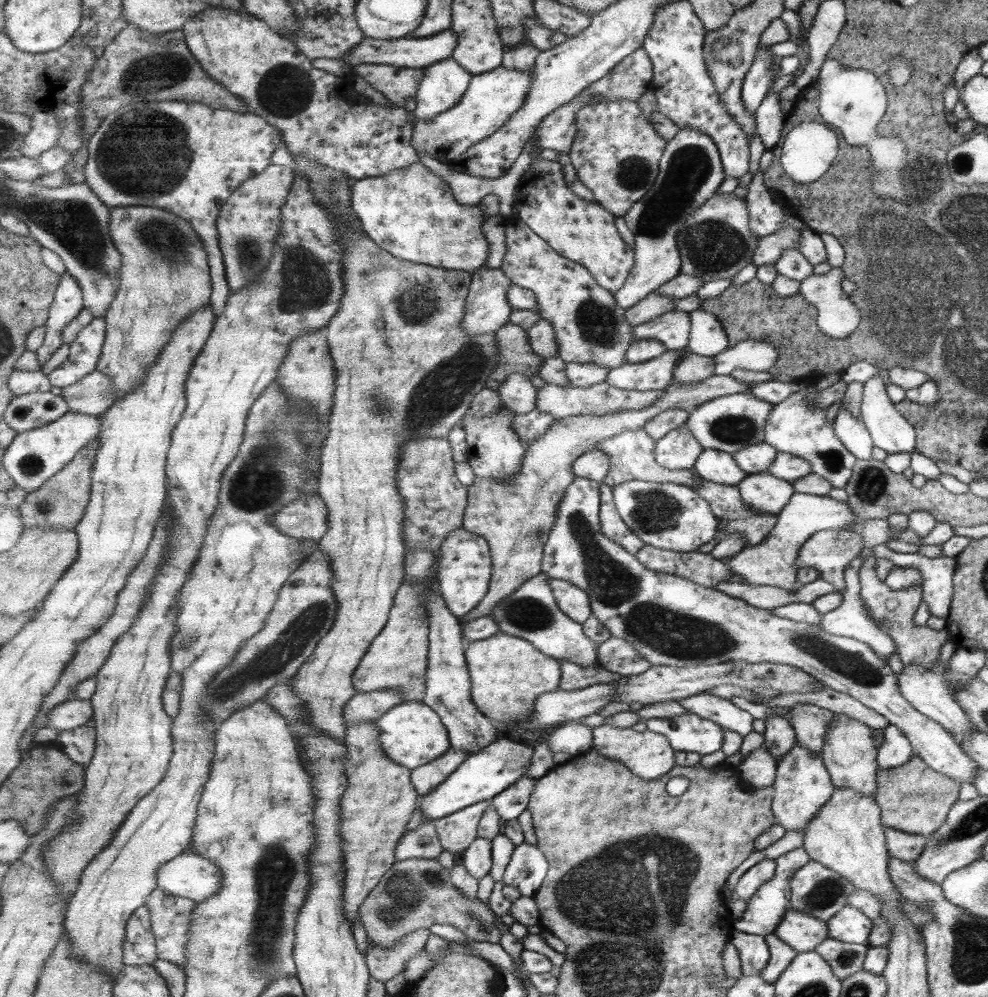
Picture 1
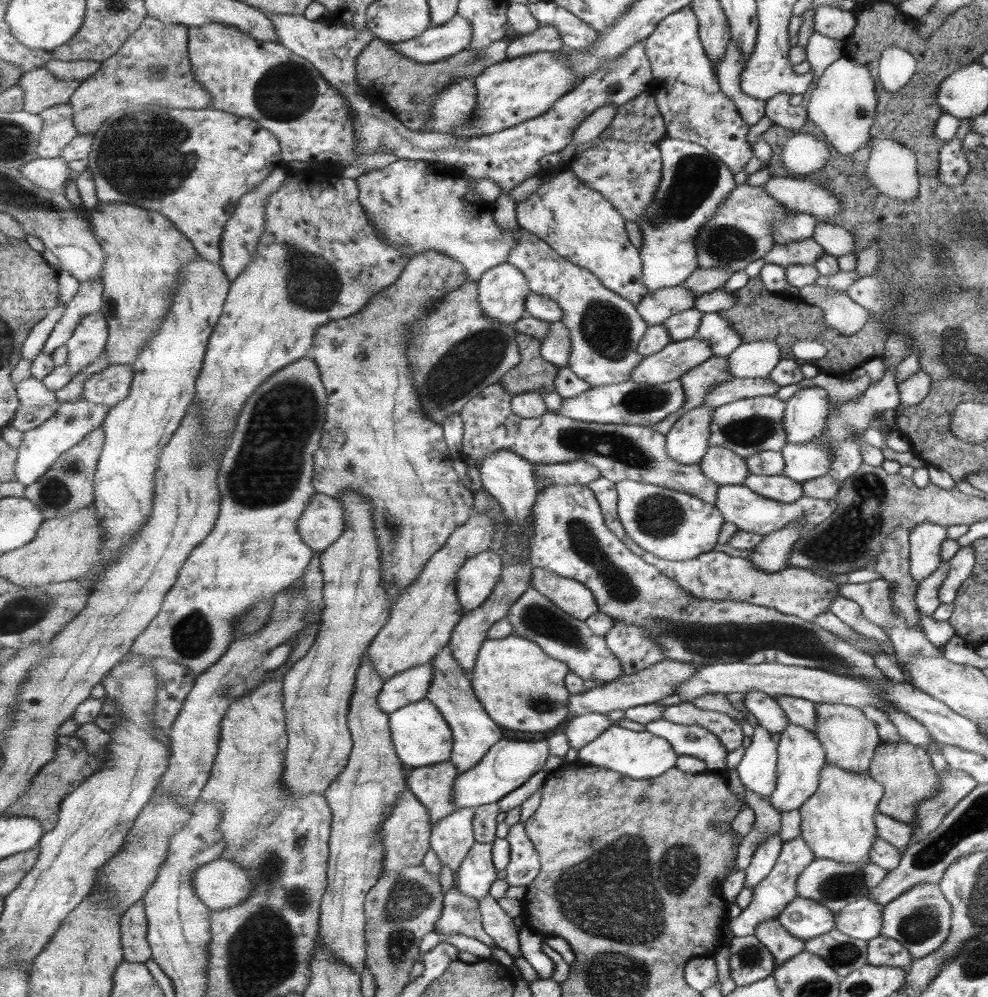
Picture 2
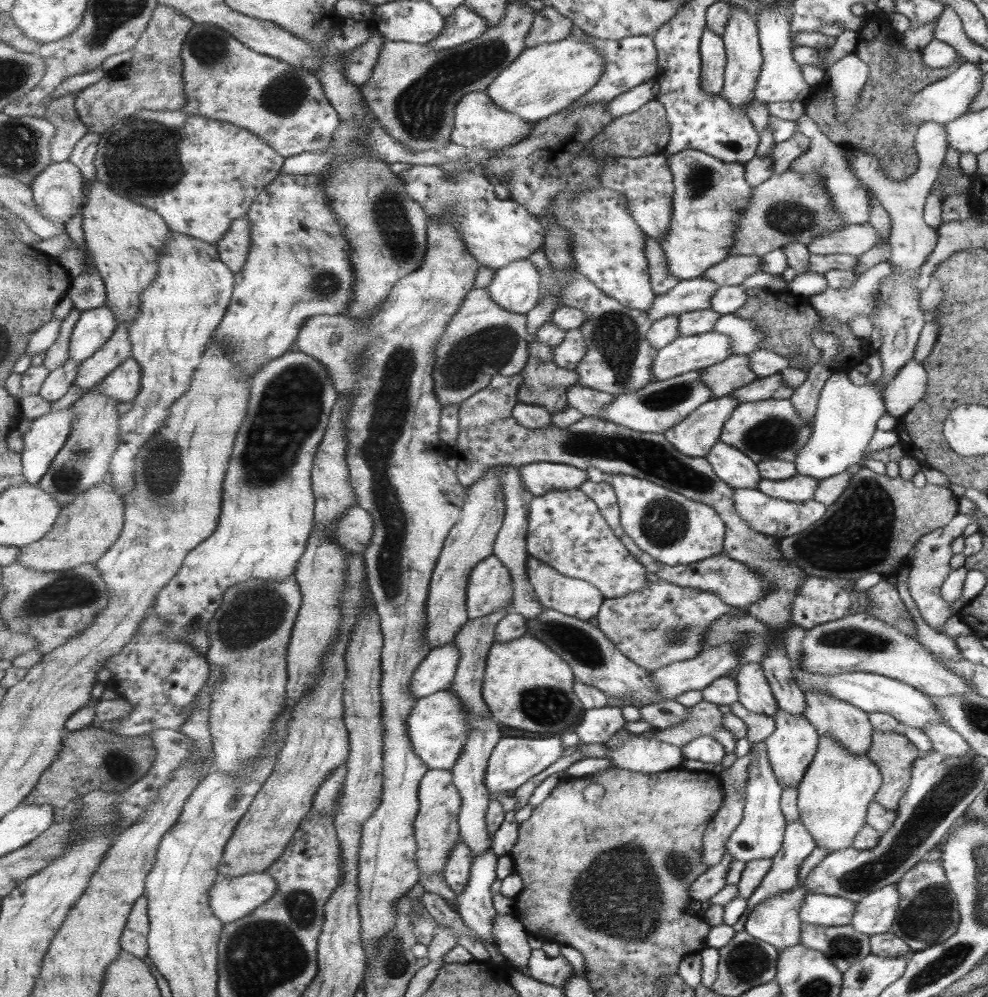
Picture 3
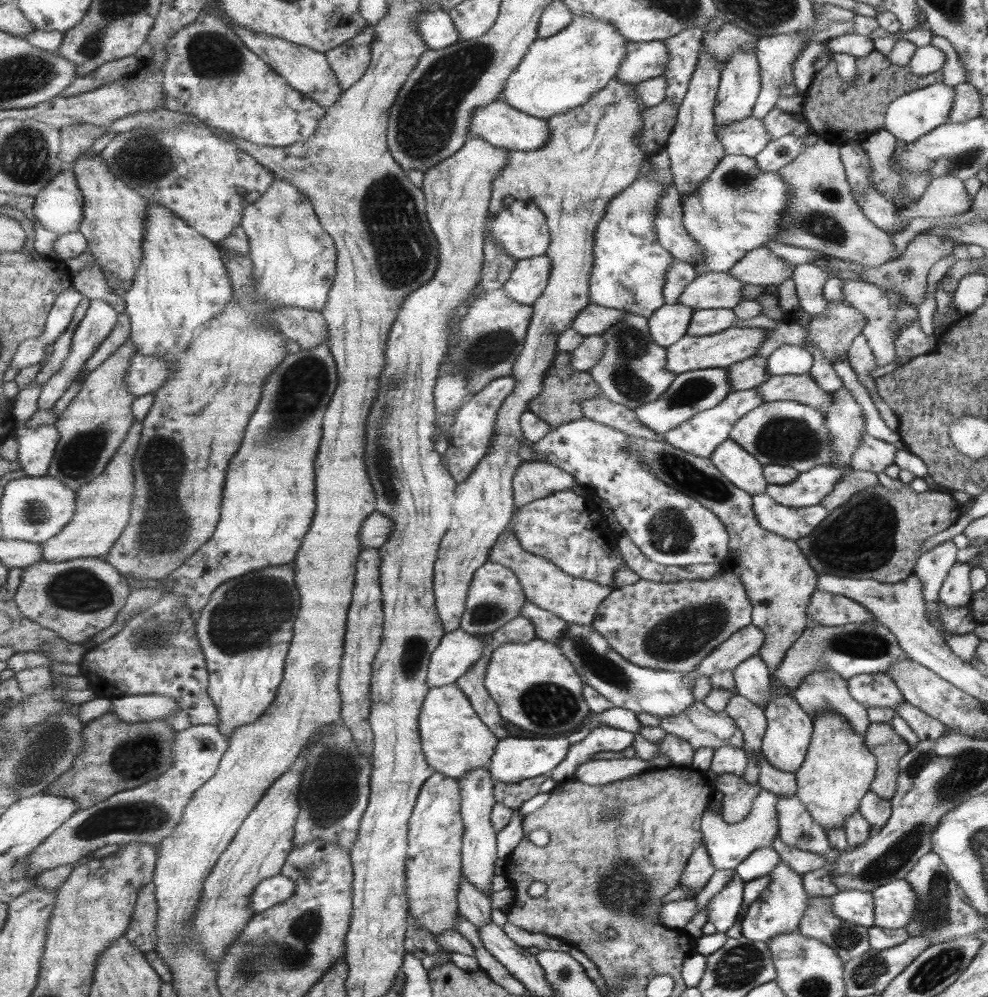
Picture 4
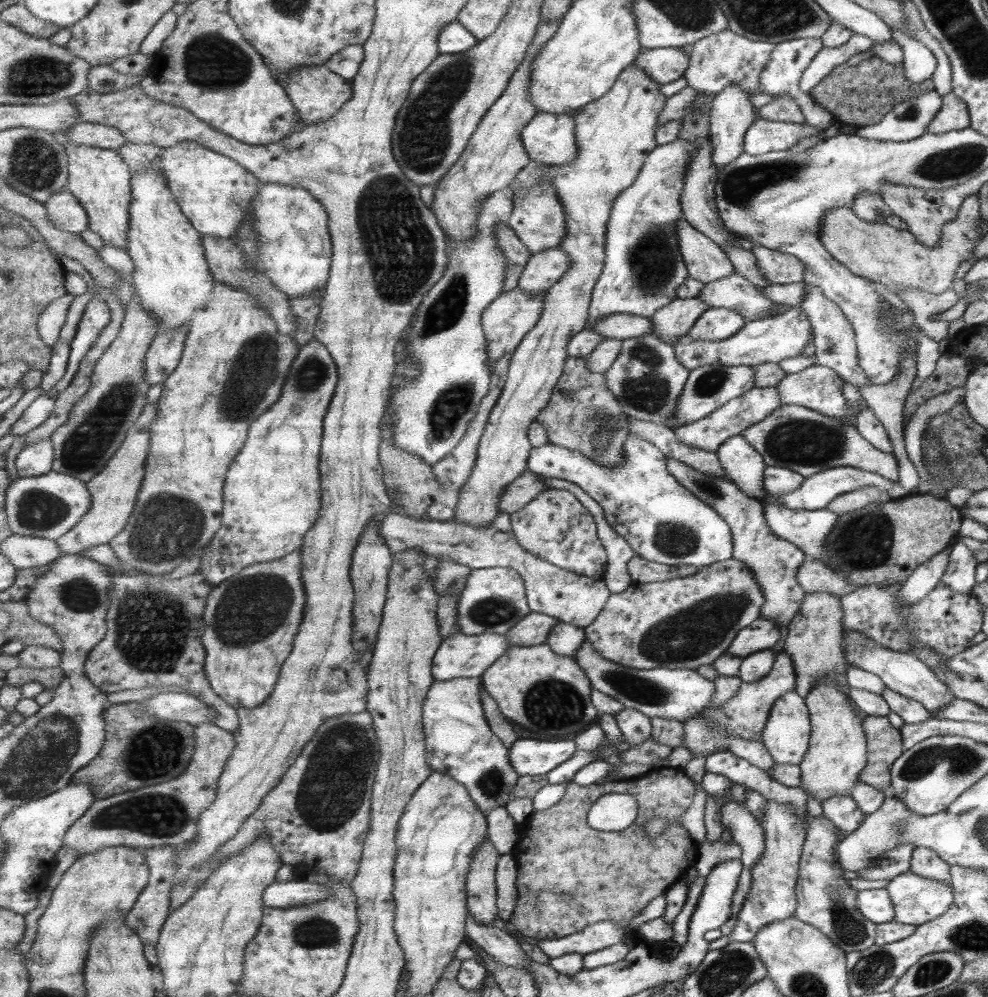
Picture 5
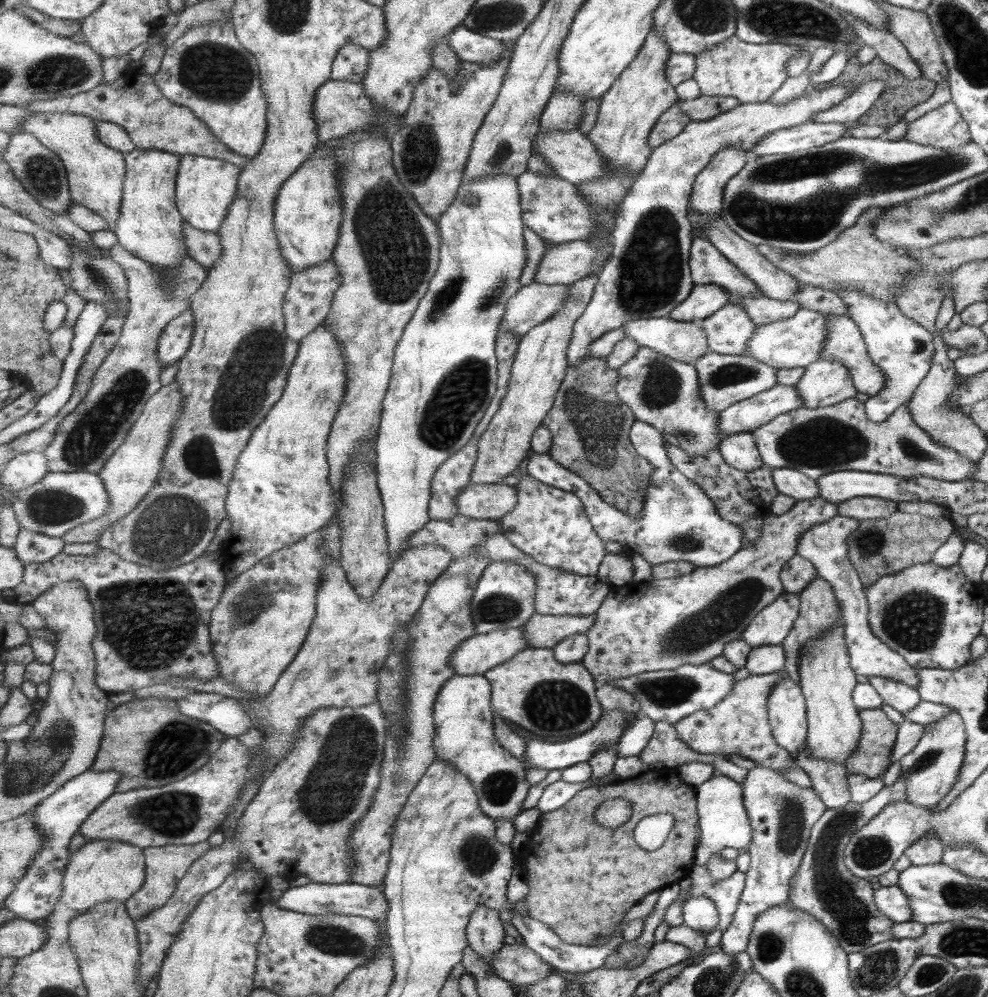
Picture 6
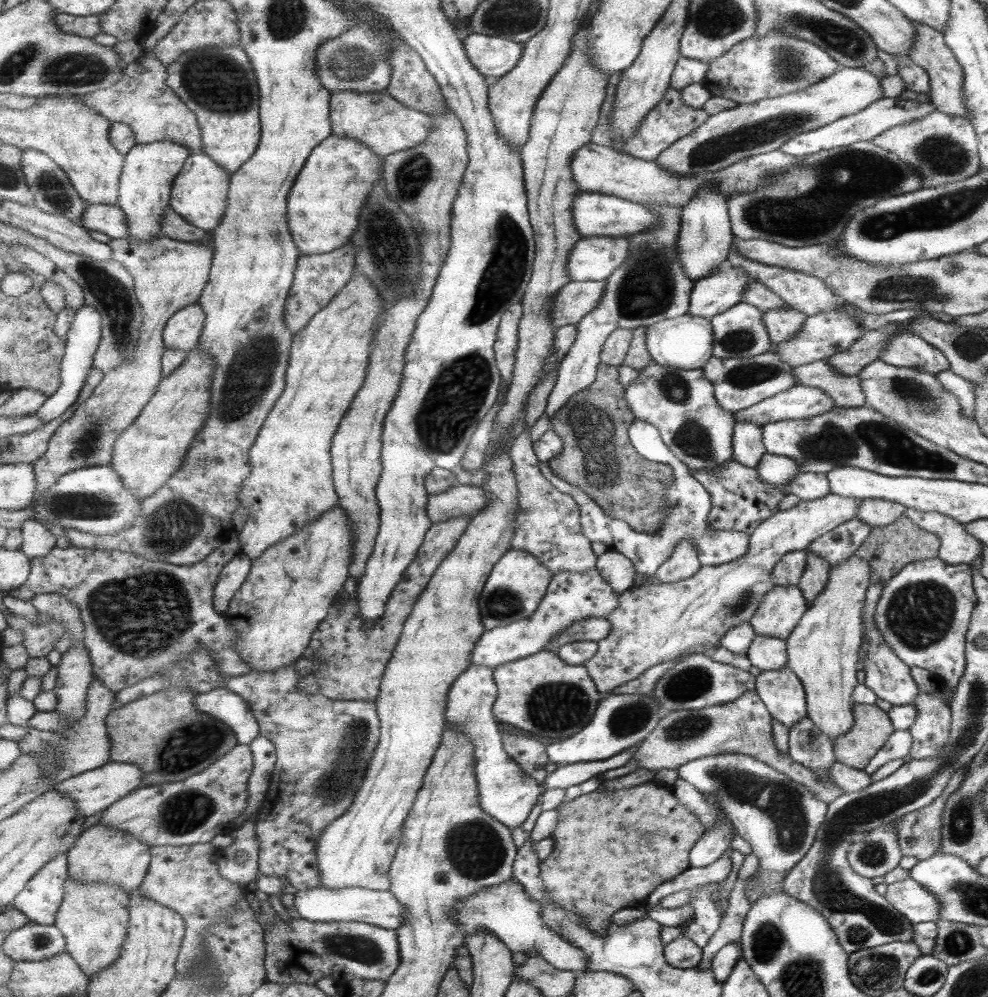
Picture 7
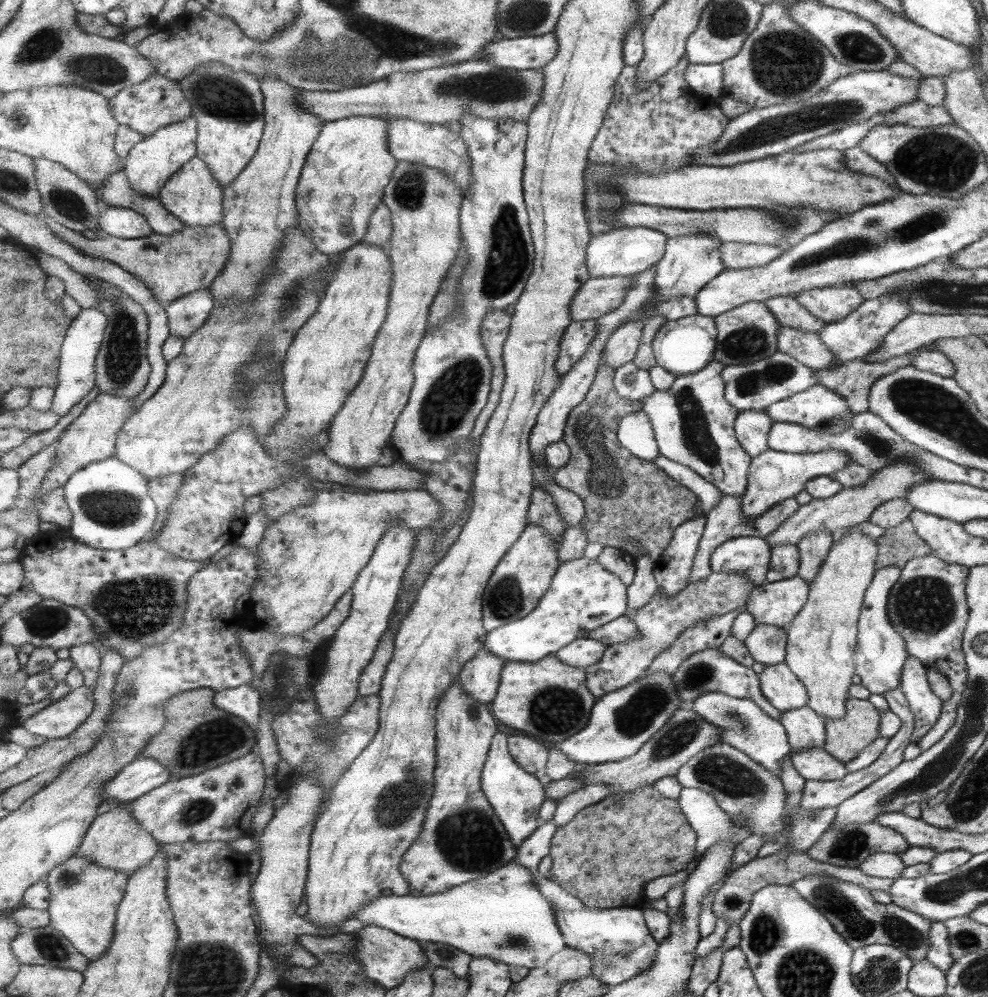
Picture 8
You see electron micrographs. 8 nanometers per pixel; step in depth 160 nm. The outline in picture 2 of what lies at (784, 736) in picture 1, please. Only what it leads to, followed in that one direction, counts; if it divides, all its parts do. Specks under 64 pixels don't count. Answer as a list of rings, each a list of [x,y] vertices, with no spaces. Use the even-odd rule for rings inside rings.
[[[746,692],[744,704],[755,717],[757,724],[765,728],[773,738],[776,738],[789,723],[774,697],[767,696],[764,692]]]

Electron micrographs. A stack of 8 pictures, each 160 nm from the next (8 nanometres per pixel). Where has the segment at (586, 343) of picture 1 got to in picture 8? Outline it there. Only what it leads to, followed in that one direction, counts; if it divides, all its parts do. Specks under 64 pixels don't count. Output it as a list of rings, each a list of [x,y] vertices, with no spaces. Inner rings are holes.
[[[714,358],[703,370],[677,376],[669,390],[656,390],[652,396],[641,402],[644,404],[643,411],[651,419],[663,457],[691,469],[727,495],[744,497],[753,459],[745,452],[736,436],[736,420],[740,410],[726,396],[726,382],[722,377],[724,370],[726,364]]]

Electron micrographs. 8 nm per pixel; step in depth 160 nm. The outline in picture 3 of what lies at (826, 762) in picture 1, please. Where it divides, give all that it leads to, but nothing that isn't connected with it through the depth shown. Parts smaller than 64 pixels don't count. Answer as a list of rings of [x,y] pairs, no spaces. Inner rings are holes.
[[[813,691],[805,692],[806,710],[803,712],[805,720],[817,729],[819,735],[834,738],[848,753],[863,755],[871,744],[872,726],[868,722],[867,713],[852,704],[836,699],[831,695],[822,695]]]

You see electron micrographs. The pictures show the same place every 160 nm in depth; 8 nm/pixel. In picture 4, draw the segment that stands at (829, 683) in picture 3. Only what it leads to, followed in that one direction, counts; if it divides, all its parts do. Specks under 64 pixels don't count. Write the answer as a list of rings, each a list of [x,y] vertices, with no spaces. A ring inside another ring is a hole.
[[[885,673],[856,674],[846,679],[846,685],[851,698],[865,708],[880,706],[894,711],[896,704],[903,701],[899,689]]]

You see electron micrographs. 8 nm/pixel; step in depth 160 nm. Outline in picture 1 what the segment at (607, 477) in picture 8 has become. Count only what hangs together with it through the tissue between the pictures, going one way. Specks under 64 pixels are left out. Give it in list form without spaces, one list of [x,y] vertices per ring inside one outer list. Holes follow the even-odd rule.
[[[508,322],[495,335],[499,339],[500,363],[487,381],[487,388],[497,391],[516,372],[531,379],[542,370],[544,360],[534,351],[525,328]]]

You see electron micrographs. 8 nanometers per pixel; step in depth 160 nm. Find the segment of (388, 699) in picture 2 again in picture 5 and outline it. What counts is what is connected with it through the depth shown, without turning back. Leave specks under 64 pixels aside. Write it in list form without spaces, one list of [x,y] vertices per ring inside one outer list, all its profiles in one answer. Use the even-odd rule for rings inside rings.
[[[463,632],[452,634],[441,643],[439,650],[434,656],[434,678],[437,681],[446,681],[481,677],[489,667],[494,666],[506,654],[510,647],[511,644],[506,635],[495,634],[495,632],[486,632],[482,635],[473,636]]]

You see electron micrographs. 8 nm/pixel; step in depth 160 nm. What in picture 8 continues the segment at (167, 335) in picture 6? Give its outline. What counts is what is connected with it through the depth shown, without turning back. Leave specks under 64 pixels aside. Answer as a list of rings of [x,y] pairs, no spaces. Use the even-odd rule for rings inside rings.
[[[202,288],[171,301],[165,308],[171,334],[188,339],[206,323],[215,307],[214,292],[210,288]]]

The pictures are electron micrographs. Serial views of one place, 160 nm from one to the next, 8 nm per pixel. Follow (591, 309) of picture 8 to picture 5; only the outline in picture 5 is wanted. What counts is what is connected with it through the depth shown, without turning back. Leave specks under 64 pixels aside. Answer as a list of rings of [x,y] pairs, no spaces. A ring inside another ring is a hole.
[[[516,286],[513,290],[505,291],[487,307],[482,321],[486,330],[488,340],[488,351],[490,360],[488,360],[488,369],[490,373],[494,372],[494,364],[497,359],[507,355],[513,355],[522,343],[522,340],[531,332],[532,328],[542,318],[542,312],[546,304],[546,293],[535,294],[524,291]]]

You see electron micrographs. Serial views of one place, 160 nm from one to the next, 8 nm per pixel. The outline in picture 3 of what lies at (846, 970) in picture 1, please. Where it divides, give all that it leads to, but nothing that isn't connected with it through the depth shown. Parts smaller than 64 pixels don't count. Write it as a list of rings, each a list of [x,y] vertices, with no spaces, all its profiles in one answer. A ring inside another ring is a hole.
[[[801,926],[801,946],[825,956],[839,972],[845,972],[851,964],[870,954],[869,937],[855,932],[849,926]]]

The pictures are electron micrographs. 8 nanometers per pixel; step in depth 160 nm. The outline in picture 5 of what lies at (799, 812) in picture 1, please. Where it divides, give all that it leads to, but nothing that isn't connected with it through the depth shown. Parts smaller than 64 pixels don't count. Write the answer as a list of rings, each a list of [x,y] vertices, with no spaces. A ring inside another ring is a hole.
[[[787,691],[775,699],[767,716],[766,726],[762,730],[761,744],[767,749],[775,763],[798,765],[803,755],[809,750],[810,714],[805,705],[805,698],[798,693]]]

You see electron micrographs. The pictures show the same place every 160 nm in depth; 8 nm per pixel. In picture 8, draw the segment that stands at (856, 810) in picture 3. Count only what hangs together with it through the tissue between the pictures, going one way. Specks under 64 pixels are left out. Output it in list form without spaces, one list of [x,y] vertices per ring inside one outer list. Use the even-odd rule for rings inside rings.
[[[848,527],[848,531],[844,535],[831,543],[821,566],[819,566],[818,575],[809,585],[809,598],[785,629],[786,654],[782,662],[805,685],[809,696],[807,706],[822,719],[839,720],[845,716],[844,702],[848,697],[847,689],[851,684],[851,676],[854,674],[856,622],[865,589],[869,586],[875,573],[876,552],[874,539],[863,534],[857,527]]]

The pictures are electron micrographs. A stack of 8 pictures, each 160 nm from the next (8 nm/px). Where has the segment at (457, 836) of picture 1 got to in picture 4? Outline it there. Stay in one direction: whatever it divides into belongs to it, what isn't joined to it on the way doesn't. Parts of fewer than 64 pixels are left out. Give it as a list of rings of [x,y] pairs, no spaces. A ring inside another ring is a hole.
[[[462,874],[458,896],[459,913],[469,918],[478,928],[491,921],[491,895],[483,894],[468,878]]]

